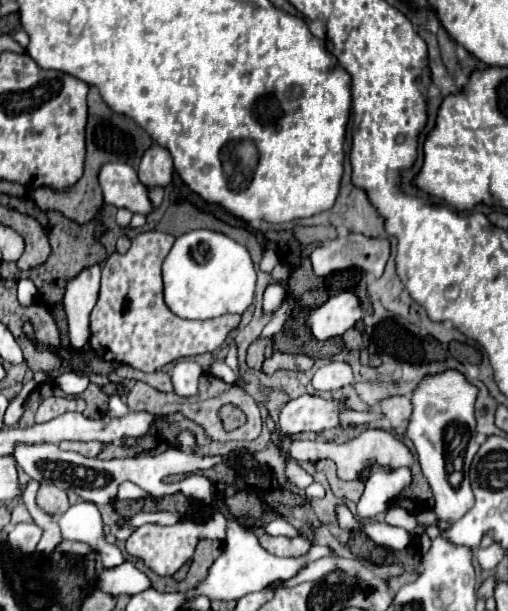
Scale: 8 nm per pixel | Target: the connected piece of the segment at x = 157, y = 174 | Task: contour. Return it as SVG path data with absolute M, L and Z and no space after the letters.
M153 144L139 164L139 180L145 186L167 186L173 176L173 158L167 148Z

